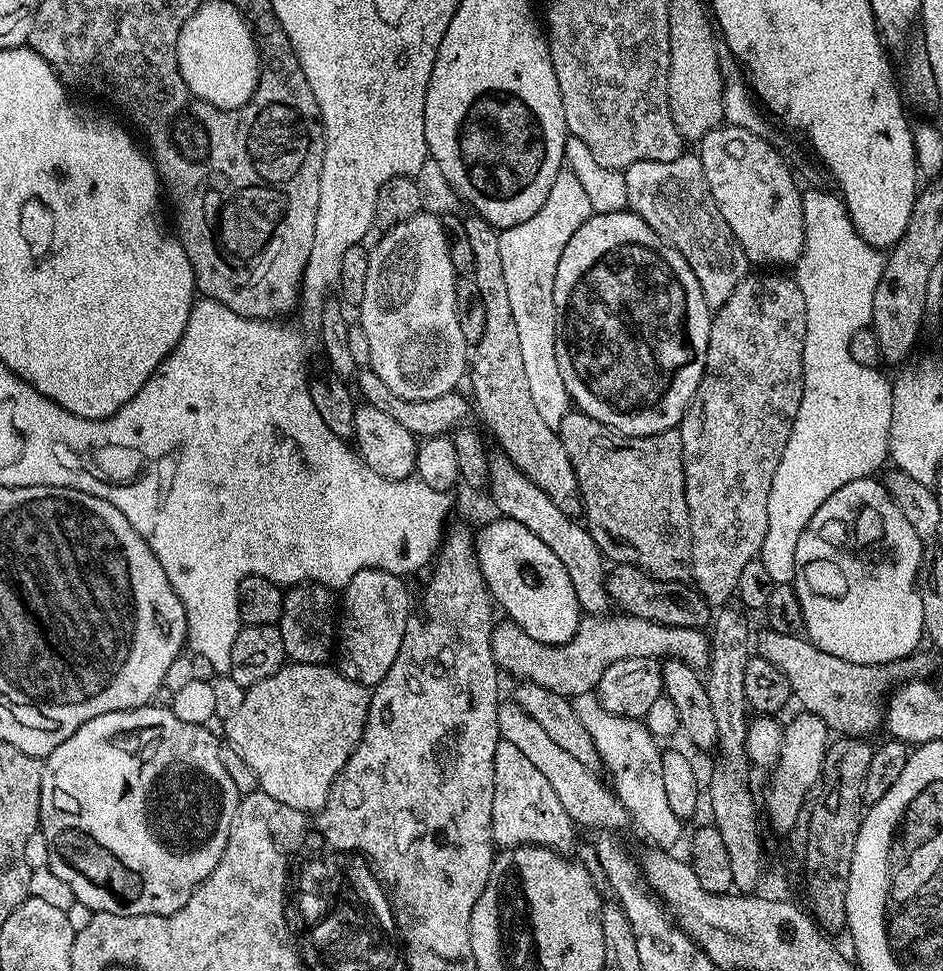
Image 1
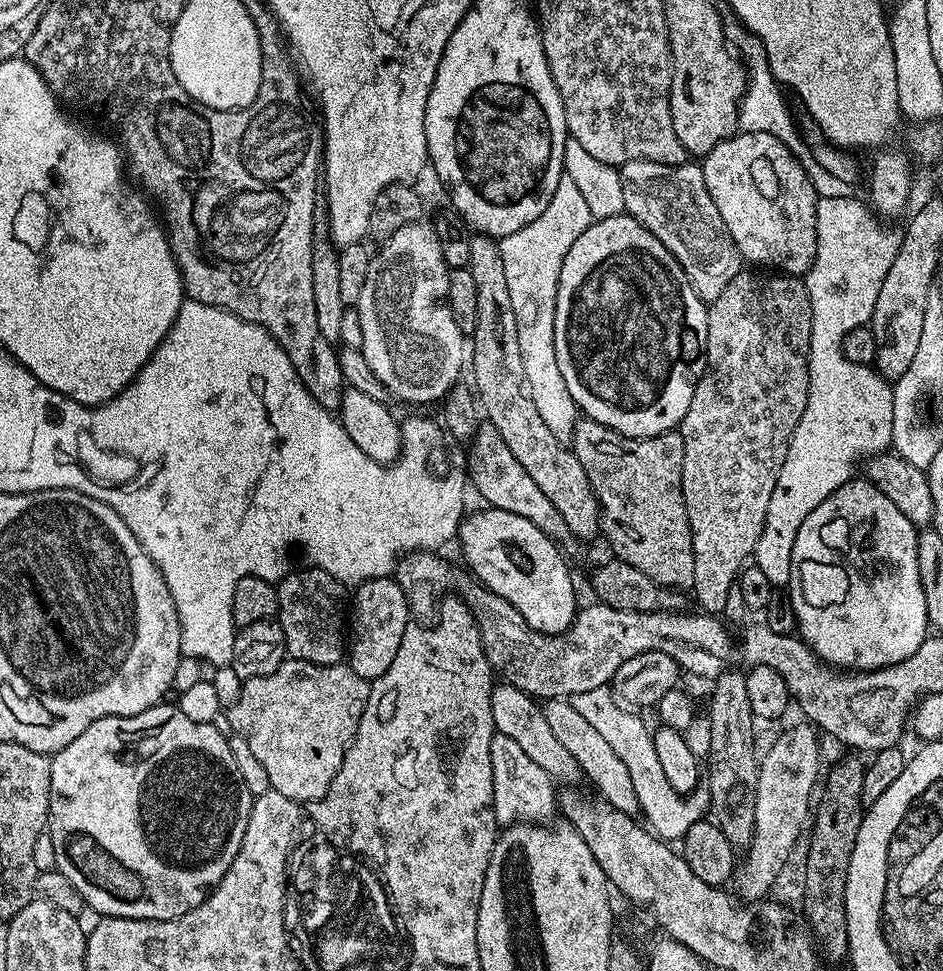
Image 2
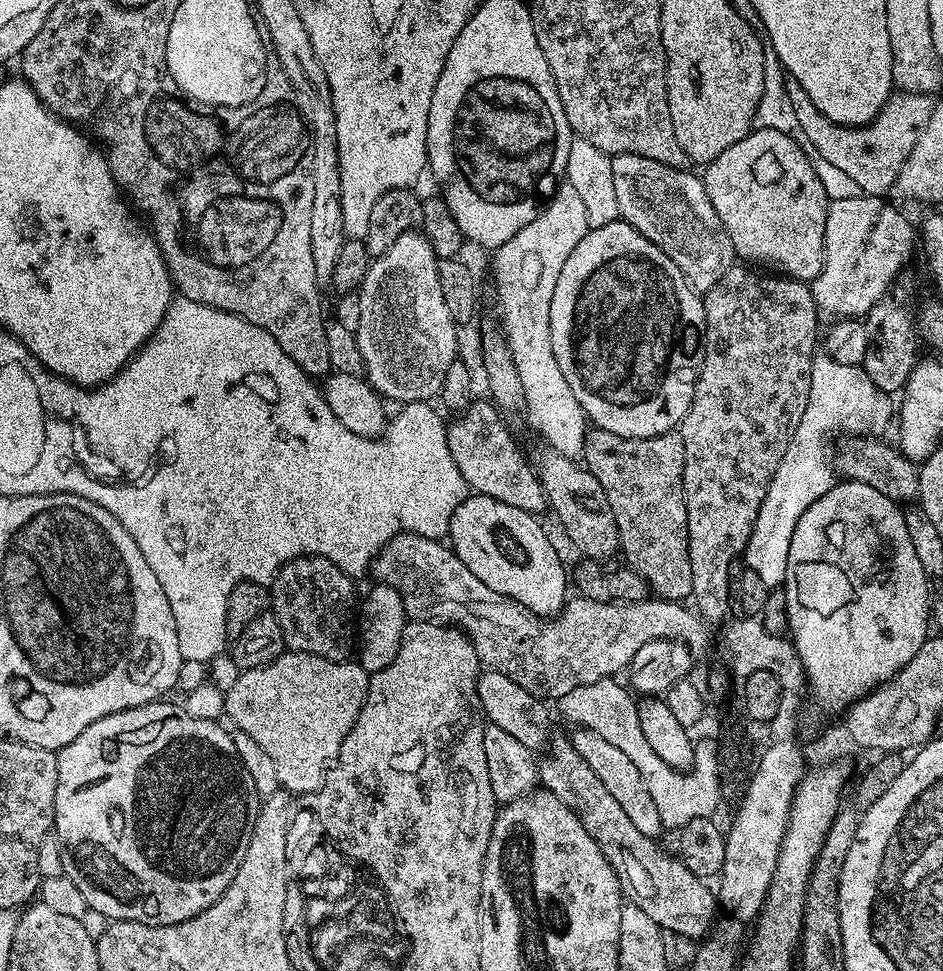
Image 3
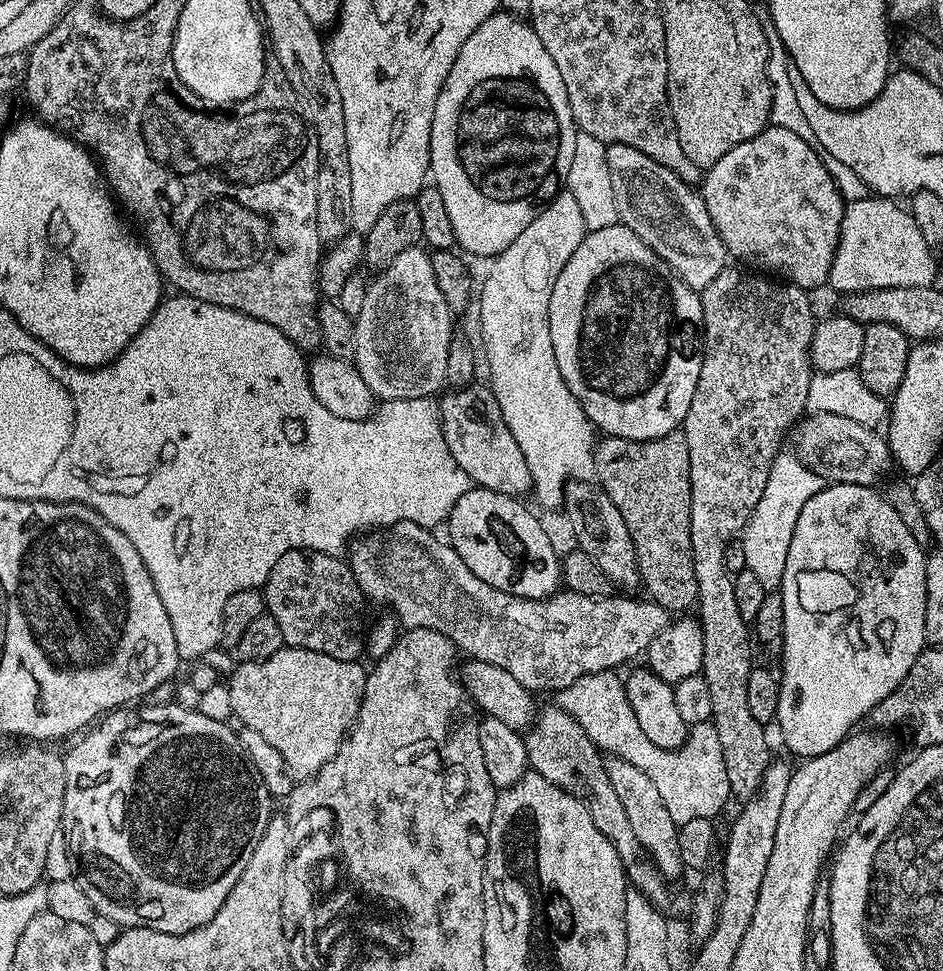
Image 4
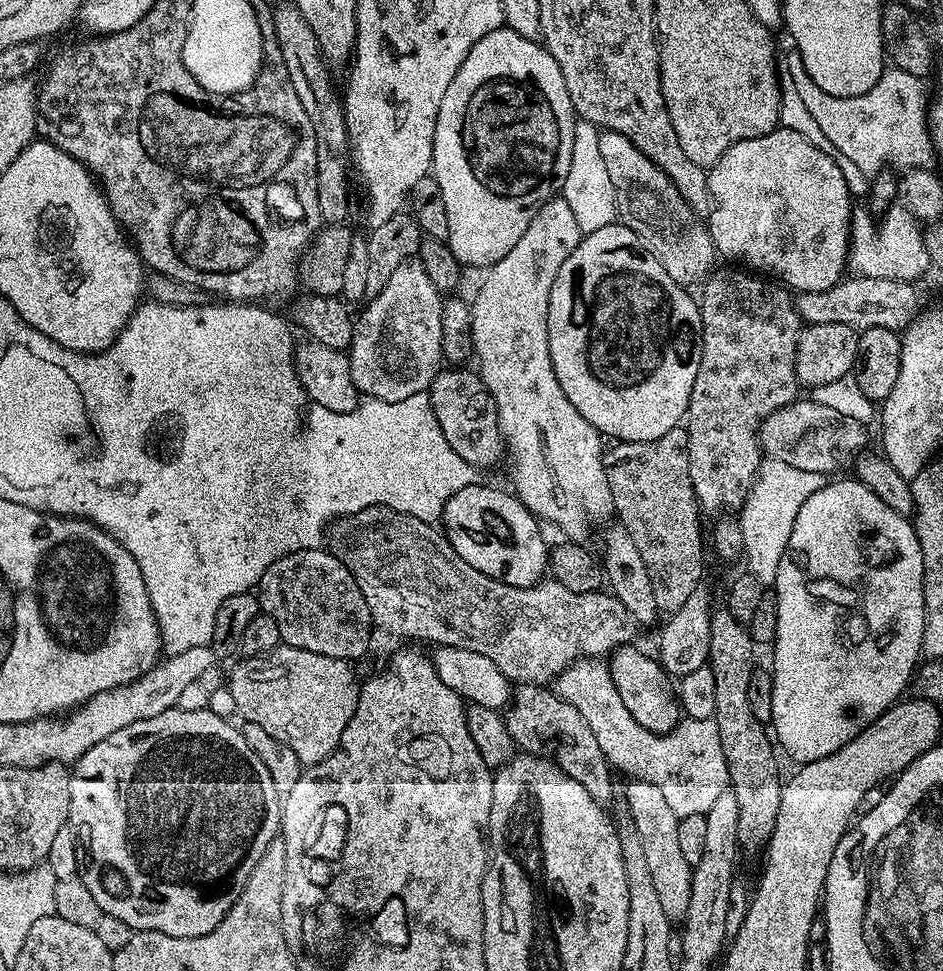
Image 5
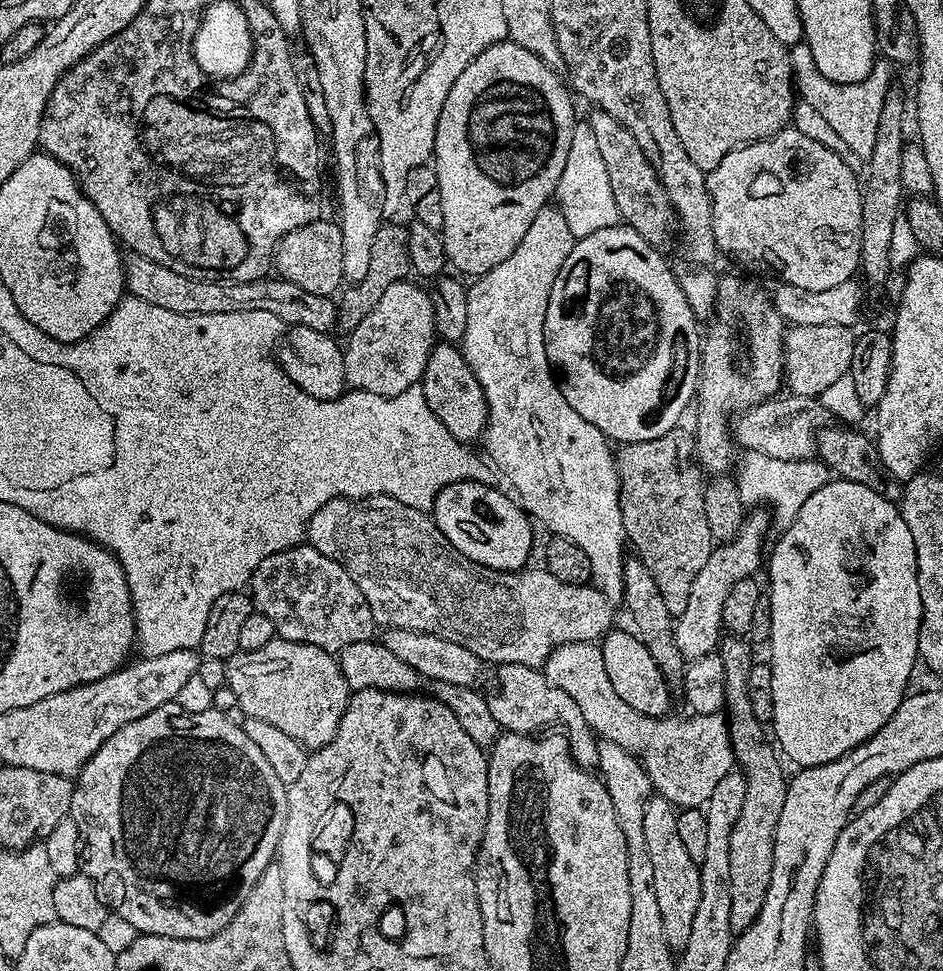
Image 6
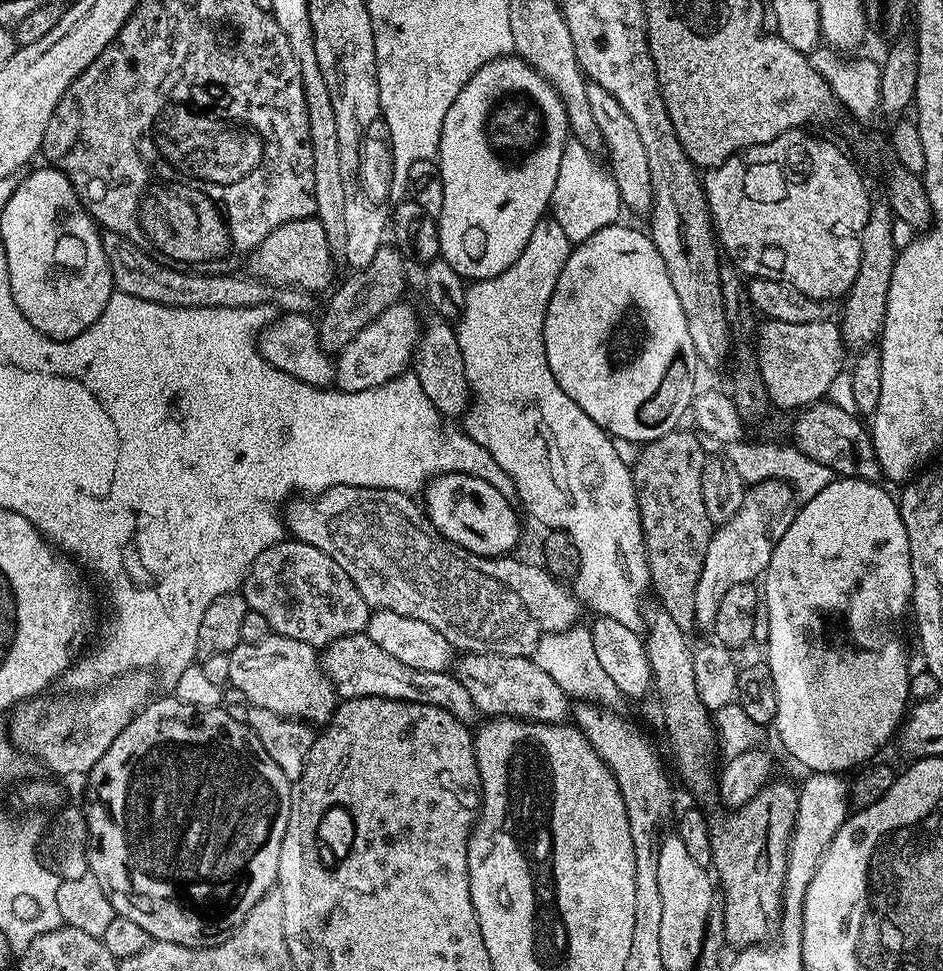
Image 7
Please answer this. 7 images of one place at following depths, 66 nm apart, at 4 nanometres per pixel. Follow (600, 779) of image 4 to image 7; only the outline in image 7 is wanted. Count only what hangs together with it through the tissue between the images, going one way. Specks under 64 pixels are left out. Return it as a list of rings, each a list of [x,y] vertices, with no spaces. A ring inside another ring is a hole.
[[[490,654],[490,668],[478,674],[478,678],[464,678],[462,686],[466,686],[470,698],[474,698],[477,713],[488,718],[513,716],[516,720],[554,724],[563,721],[570,712],[570,698],[562,686],[558,686],[532,656]]]

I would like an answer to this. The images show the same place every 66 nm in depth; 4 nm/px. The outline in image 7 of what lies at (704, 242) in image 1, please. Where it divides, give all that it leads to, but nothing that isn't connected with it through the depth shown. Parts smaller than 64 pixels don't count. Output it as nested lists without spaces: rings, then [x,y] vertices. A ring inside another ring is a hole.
[[[589,82],[586,86],[586,99],[590,101],[590,110],[594,113],[594,123],[604,139],[603,151],[608,152],[607,167],[618,186],[621,205],[632,212],[652,211],[652,183],[650,182],[650,165],[646,162],[646,149],[642,147],[642,137],[638,134],[630,114],[618,106],[618,100],[602,86]]]

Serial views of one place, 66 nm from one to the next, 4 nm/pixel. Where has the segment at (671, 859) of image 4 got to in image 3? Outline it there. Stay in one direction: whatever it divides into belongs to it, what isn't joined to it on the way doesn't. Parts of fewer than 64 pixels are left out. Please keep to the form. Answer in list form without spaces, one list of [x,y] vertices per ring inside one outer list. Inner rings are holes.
[[[576,726],[571,731],[570,739],[574,750],[578,750],[582,758],[586,758],[586,766],[590,766],[594,774],[598,774],[602,786],[610,790],[610,795],[618,801],[618,806],[622,806],[630,822],[634,822],[634,827],[642,830],[644,836],[659,837],[659,832],[663,833],[665,826],[662,818],[658,818],[658,806],[654,806],[654,798],[650,798],[650,790],[646,790],[646,782],[642,782],[642,774],[638,774],[638,766],[634,766],[634,762],[630,762],[630,757],[622,754],[618,746],[606,742],[606,738],[601,738],[599,734],[594,734],[594,730]]]

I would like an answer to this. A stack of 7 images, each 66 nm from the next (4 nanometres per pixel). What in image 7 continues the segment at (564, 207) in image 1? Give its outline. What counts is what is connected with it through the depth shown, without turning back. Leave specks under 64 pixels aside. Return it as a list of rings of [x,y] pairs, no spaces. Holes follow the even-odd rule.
[[[545,218],[538,222],[538,226],[534,226],[534,234],[530,234],[530,242],[526,242],[522,254],[518,254],[515,262],[506,270],[502,270],[502,274],[467,285],[464,306],[460,311],[458,323],[455,325],[458,350],[462,350],[464,373],[468,379],[470,393],[468,411],[462,417],[462,428],[470,438],[474,438],[474,442],[478,442],[478,446],[486,446],[486,450],[490,450],[490,454],[494,454],[494,462],[498,462],[498,466],[502,466],[502,470],[506,470],[506,474],[510,474],[516,487],[516,500],[519,503],[524,503],[525,510],[538,523],[545,524],[545,529],[566,533],[574,542],[574,546],[578,546],[580,565],[574,581],[576,599],[583,602],[587,609],[588,607],[593,608],[593,613],[597,617],[609,616],[617,622],[625,623],[630,628],[640,630],[646,624],[646,616],[642,608],[640,612],[640,599],[643,598],[644,591],[646,593],[649,591],[650,581],[648,578],[648,555],[644,549],[644,531],[640,525],[640,511],[636,501],[631,467],[618,458],[617,452],[611,446],[612,437],[600,429],[598,422],[594,422],[594,418],[590,418],[590,414],[586,414],[586,410],[582,410],[582,406],[578,406],[578,402],[574,402],[574,398],[570,398],[570,394],[566,394],[566,390],[562,390],[562,386],[558,386],[558,382],[554,382],[554,374],[550,374],[550,366],[546,362],[546,346],[544,345],[546,310],[550,306],[554,286],[558,286],[558,274],[562,274],[562,266],[566,266],[568,255],[572,253],[573,247],[573,241],[566,238],[562,226],[558,226],[556,220]]]

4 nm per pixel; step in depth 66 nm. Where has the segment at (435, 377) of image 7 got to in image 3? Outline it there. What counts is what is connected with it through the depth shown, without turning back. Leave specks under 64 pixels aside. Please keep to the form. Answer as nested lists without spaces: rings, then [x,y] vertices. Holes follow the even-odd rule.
[[[473,399],[469,407],[455,417],[456,421],[447,425],[450,454],[473,493],[498,498],[498,502],[518,506],[518,510],[540,514],[545,511],[546,497],[537,469],[533,465],[531,468],[527,458],[520,453],[500,409],[491,399],[483,399]]]

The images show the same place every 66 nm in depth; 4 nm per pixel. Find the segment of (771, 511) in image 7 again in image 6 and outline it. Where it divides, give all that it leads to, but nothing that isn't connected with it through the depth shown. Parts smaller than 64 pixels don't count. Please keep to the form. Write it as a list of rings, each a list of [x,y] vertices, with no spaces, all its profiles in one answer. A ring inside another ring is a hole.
[[[752,510],[745,515],[744,523],[738,530],[732,540],[724,543],[717,543],[712,549],[710,558],[706,558],[706,566],[702,566],[702,570],[698,574],[698,578],[694,578],[694,586],[690,590],[690,602],[686,602],[686,610],[682,610],[680,616],[674,620],[674,635],[676,645],[685,661],[691,662],[703,655],[710,655],[717,651],[718,645],[722,639],[723,624],[723,607],[726,598],[729,597],[730,588],[736,582],[748,577],[755,577],[759,568],[761,571],[762,565],[766,560],[766,544],[764,548],[764,539],[768,536],[768,520],[770,524],[770,516],[764,510]]]

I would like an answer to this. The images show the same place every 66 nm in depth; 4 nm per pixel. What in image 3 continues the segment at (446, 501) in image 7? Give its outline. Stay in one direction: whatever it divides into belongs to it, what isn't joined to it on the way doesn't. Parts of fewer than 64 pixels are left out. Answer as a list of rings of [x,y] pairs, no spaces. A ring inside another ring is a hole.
[[[469,494],[454,510],[454,518],[450,518],[448,536],[450,547],[456,557],[482,582],[490,586],[498,594],[518,602],[526,610],[536,616],[551,618],[557,616],[564,609],[570,593],[570,576],[564,573],[564,564],[556,553],[550,537],[544,533],[537,517],[526,510],[518,510],[518,506],[506,506],[506,502],[498,502],[498,498],[490,498],[479,494]]]

